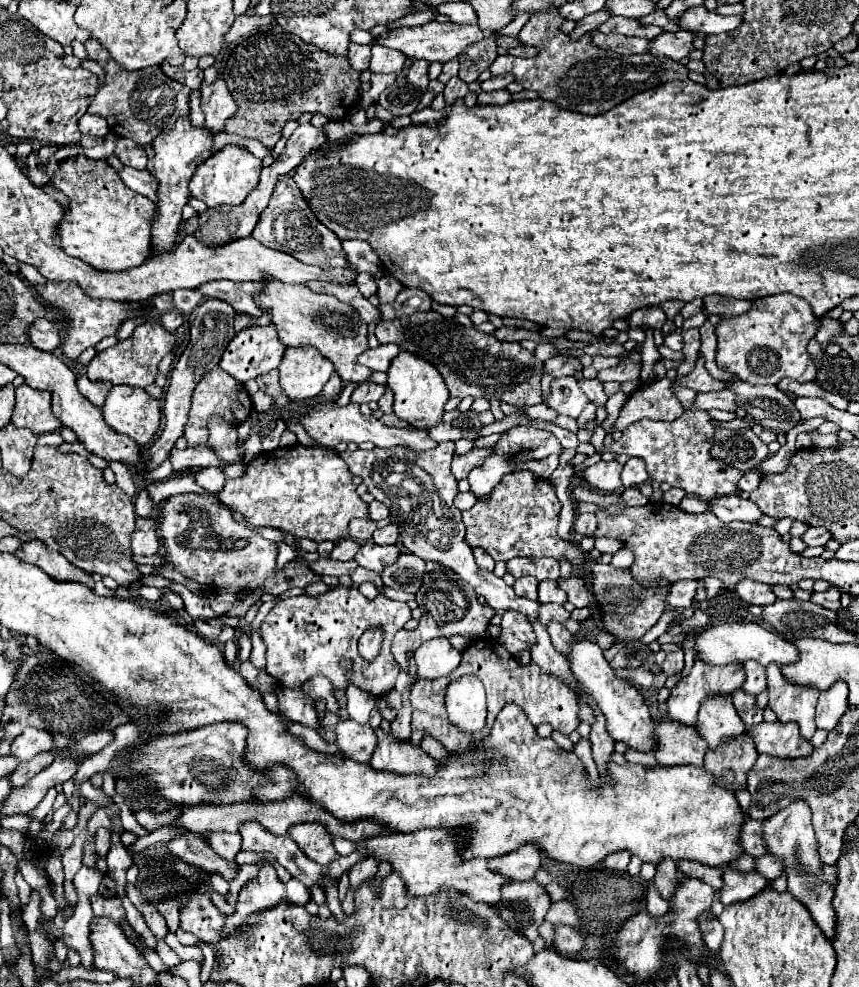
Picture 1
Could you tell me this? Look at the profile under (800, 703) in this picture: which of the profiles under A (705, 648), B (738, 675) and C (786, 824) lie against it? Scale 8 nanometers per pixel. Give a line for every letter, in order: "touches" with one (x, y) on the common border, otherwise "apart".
A: touches (773, 662)
B: apart
C: apart

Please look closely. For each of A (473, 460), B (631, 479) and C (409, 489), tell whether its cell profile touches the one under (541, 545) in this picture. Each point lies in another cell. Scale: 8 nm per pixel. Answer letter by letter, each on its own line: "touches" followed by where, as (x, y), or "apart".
A: apart
B: apart
C: touches (464, 532)

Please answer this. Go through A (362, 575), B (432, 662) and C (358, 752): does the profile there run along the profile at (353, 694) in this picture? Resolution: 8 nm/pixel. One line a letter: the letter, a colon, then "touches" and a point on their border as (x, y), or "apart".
A: apart
B: apart
C: touches (358, 721)

